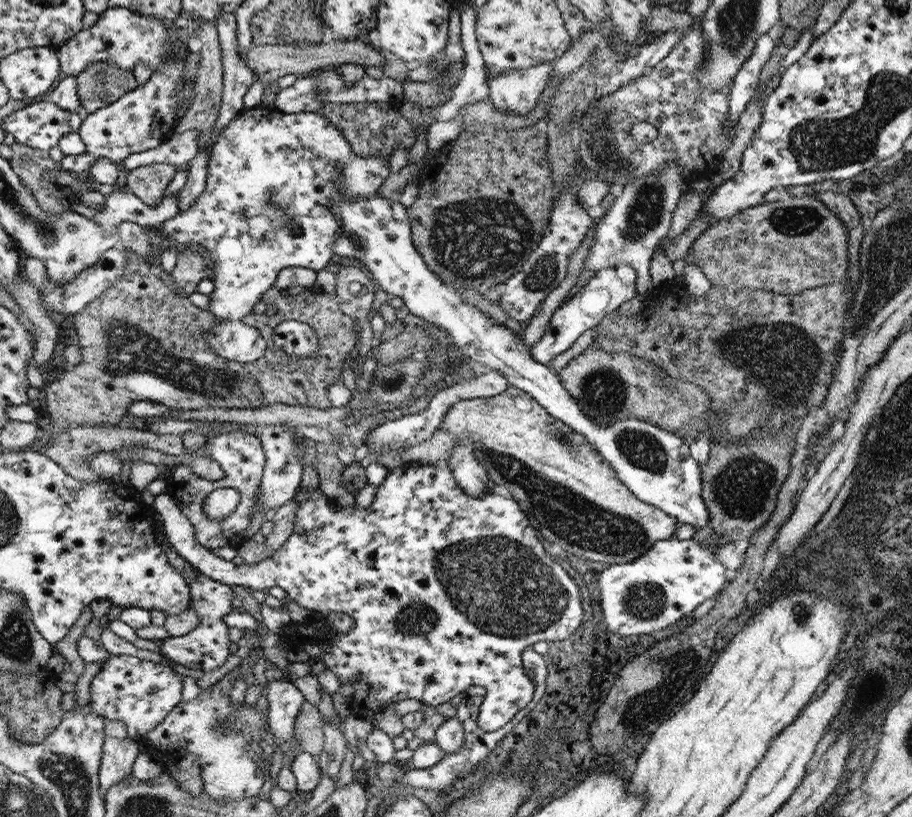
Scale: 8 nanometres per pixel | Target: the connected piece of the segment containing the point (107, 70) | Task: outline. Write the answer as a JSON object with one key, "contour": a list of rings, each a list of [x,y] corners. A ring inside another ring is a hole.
{"contour":[[[94,62],[76,76],[76,90],[85,114],[112,104],[136,87],[138,82],[133,72],[120,70],[106,62]]]}

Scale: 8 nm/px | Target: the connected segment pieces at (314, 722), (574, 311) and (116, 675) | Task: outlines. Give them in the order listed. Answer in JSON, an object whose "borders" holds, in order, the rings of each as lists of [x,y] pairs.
{"borders":[[[[304,702],[298,712],[294,729],[295,738],[303,752],[318,758],[324,747],[324,724],[323,716],[316,705]]],[[[616,264],[596,270],[588,284],[582,286],[570,301],[562,304],[555,314],[552,314],[544,335],[539,342],[530,347],[530,356],[540,364],[549,364],[557,354],[568,350],[585,330],[596,327],[602,318],[618,310],[623,302],[634,298],[637,292],[637,271],[628,264]]],[[[127,655],[111,656],[90,684],[90,706],[97,716],[122,722],[127,729],[127,737],[141,741],[167,715],[184,703],[184,676],[179,676],[168,664],[139,660]]]]}

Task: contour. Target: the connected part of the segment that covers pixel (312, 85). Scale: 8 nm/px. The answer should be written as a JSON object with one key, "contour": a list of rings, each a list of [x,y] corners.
{"contour":[[[300,76],[292,86],[276,92],[275,108],[282,113],[316,113],[323,105],[318,98],[318,76]]]}

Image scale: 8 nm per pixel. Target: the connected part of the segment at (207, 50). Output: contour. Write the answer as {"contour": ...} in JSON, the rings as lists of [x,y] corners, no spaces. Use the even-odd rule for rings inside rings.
{"contour":[[[200,21],[196,25],[196,28],[199,29],[199,45],[197,46],[197,50],[200,52],[200,70],[198,70],[198,76],[196,76],[196,89],[194,89],[192,104],[187,109],[184,118],[180,119],[180,123],[174,128],[176,134],[192,129],[200,129],[201,131],[212,129],[216,125],[216,117],[220,115],[220,103],[222,103],[223,93],[224,58],[222,58],[222,52],[220,50],[218,30],[216,30],[214,24],[208,23],[208,21]]]}

